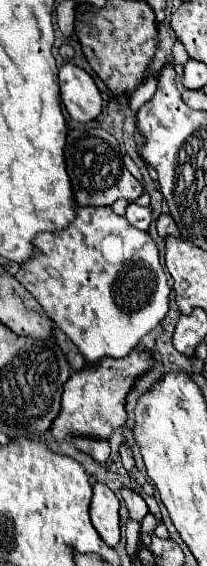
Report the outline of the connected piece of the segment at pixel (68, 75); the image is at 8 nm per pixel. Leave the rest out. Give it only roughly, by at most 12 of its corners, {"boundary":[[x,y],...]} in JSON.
{"boundary":[[60,67],[62,103],[74,121],[92,121],[102,97],[92,75]]}

